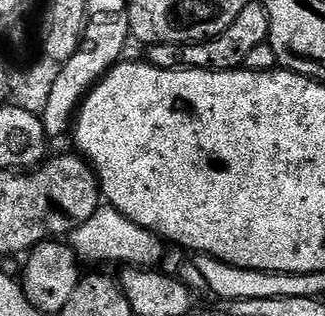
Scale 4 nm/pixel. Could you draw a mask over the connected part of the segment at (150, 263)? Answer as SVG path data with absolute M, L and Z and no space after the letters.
M101 205L95 210L93 217L85 221L85 225L71 232L69 245L80 260L87 262L88 259L91 263L123 263L124 268L154 268L162 262L165 254L164 242L154 231L129 221L129 217L110 205Z

